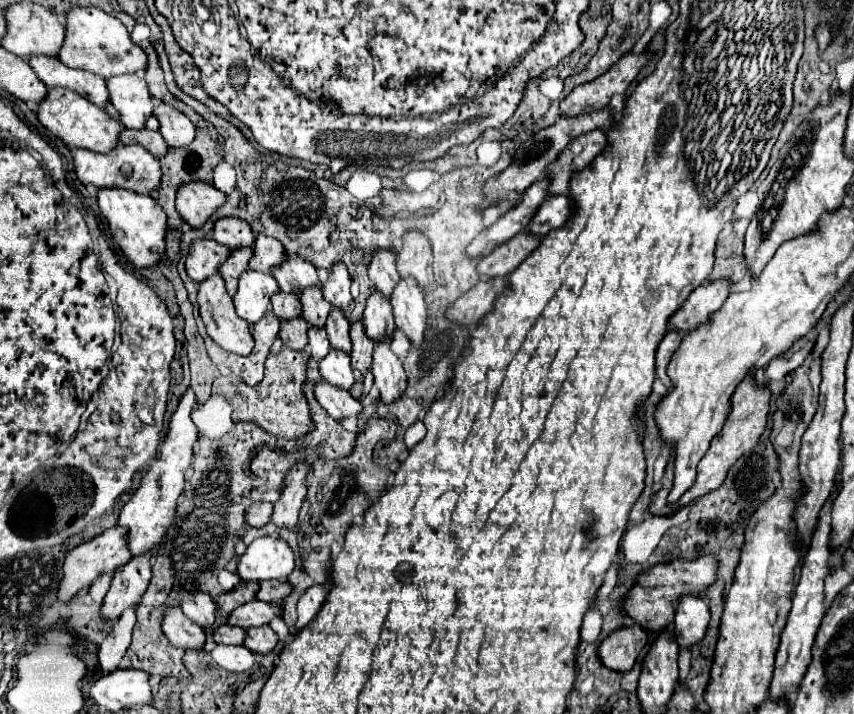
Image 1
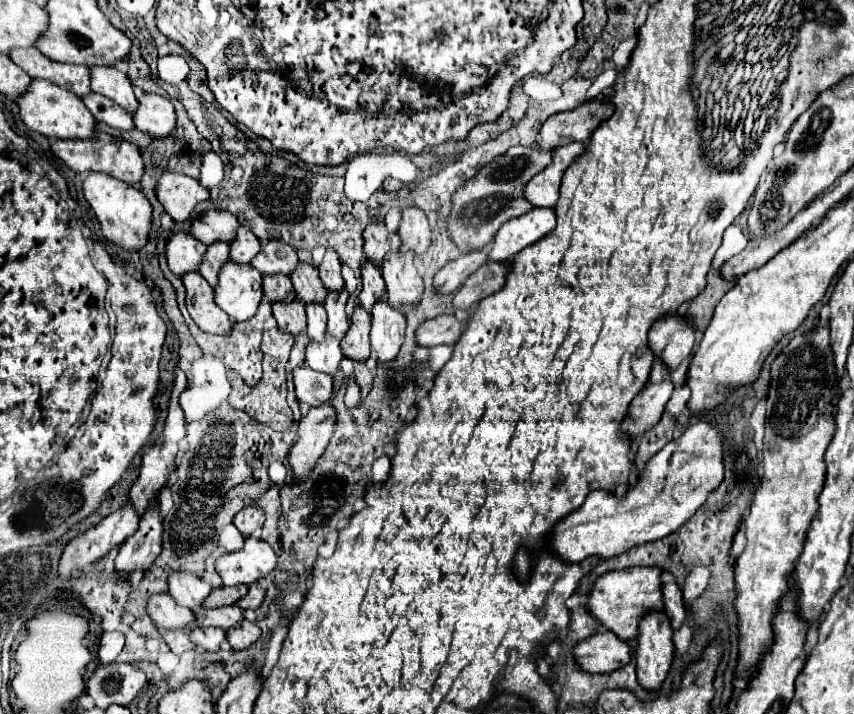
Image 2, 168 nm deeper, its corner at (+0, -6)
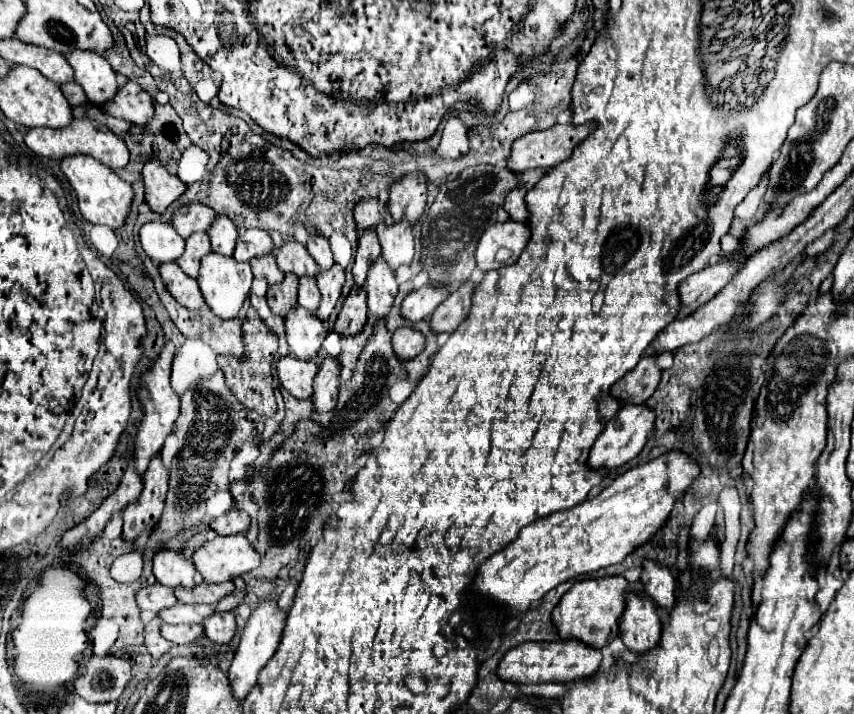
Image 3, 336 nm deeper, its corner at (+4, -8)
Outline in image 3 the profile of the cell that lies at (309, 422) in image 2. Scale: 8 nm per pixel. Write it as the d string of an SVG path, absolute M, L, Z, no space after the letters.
M330 357L320 365L318 375L314 379L314 395L312 395L314 413L326 413L336 407L338 375L340 375L340 365L336 363L336 357Z

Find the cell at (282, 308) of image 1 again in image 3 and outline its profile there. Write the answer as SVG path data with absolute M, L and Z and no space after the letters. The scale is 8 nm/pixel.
M270 255L252 259L250 265L252 265L254 277L264 277L268 281L268 285L274 285L274 283L284 281L284 273L280 273L280 269L276 267L276 259L270 257Z

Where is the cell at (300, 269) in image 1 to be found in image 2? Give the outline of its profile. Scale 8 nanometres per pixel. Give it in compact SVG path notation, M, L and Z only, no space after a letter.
M276 237L268 239L262 245L260 253L254 255L250 261L250 265L254 269L258 269L260 273L266 273L266 275L274 275L274 273L290 275L296 269L296 263L298 263L296 251L288 243L276 239Z

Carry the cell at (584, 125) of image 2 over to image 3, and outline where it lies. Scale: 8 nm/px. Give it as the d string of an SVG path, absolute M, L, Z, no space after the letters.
M596 121L584 125L554 125L546 131L532 131L512 145L510 169L522 173L534 167L554 167L568 159L578 143L596 129Z

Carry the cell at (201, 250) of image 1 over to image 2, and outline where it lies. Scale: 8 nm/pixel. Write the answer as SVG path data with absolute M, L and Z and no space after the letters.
M172 233L166 241L166 261L170 271L178 277L186 271L198 271L204 247L206 245L194 239L190 233Z

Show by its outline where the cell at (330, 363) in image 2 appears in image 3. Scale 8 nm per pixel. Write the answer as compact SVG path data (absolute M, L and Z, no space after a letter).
M300 305L292 309L284 319L286 319L286 337L290 353L300 357L302 361L314 359L328 335L320 319L304 311Z

